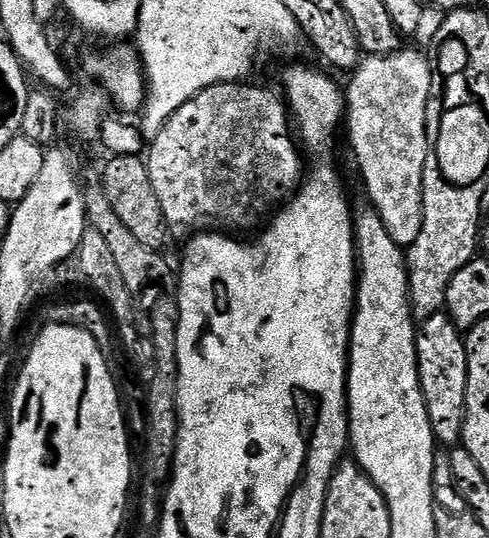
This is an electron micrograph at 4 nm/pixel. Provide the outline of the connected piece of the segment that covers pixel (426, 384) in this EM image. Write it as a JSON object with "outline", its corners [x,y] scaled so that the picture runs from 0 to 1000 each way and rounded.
{"outline":[[[900,582],[863,595],[849,625],[857,706],[892,818],[922,835],[945,818],[947,775],[955,770],[955,641],[920,586]]]}

